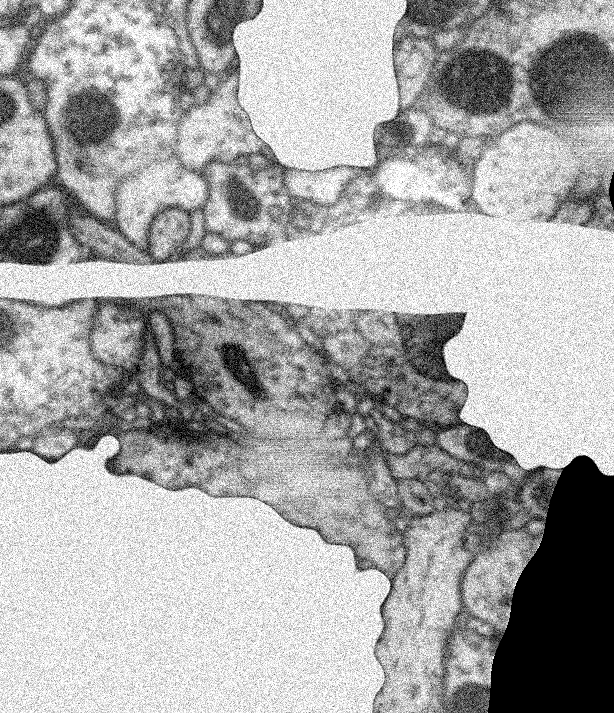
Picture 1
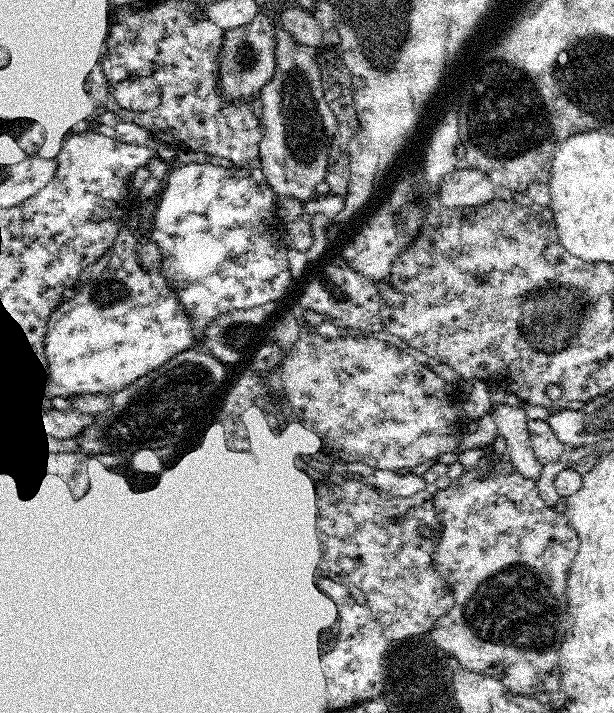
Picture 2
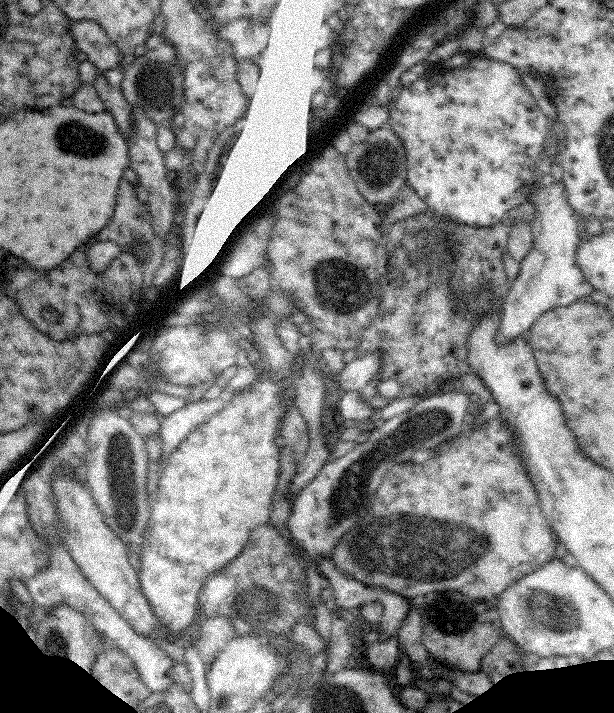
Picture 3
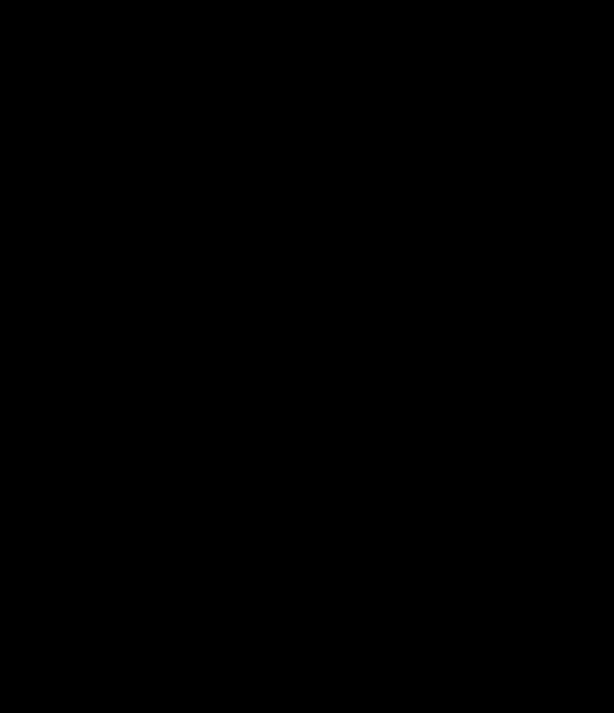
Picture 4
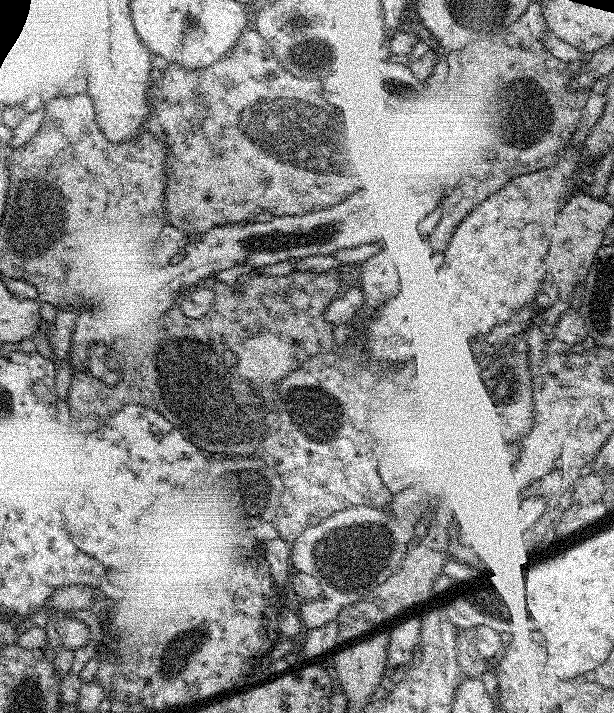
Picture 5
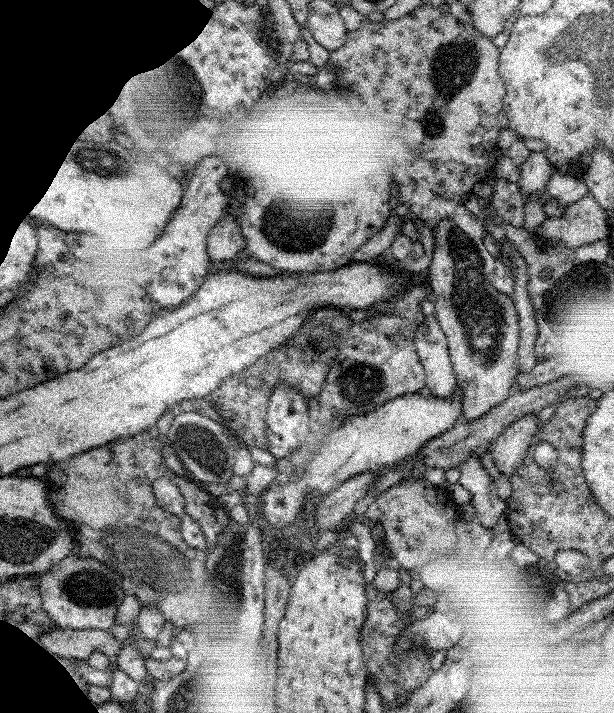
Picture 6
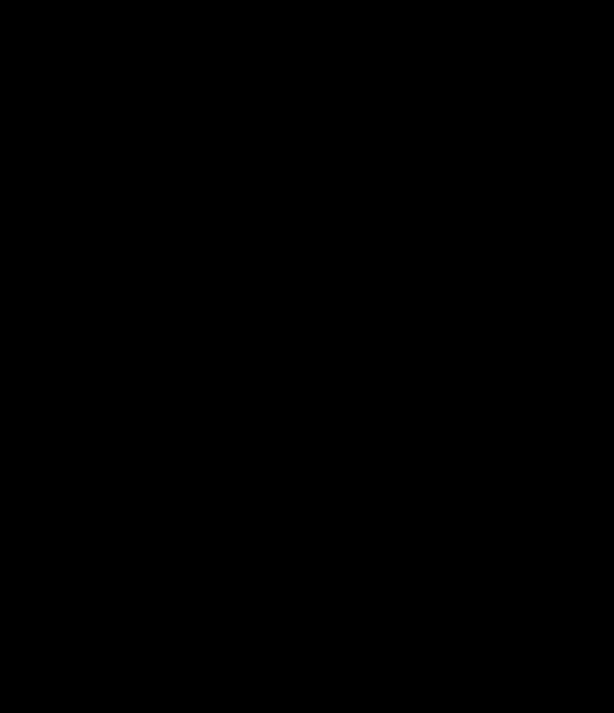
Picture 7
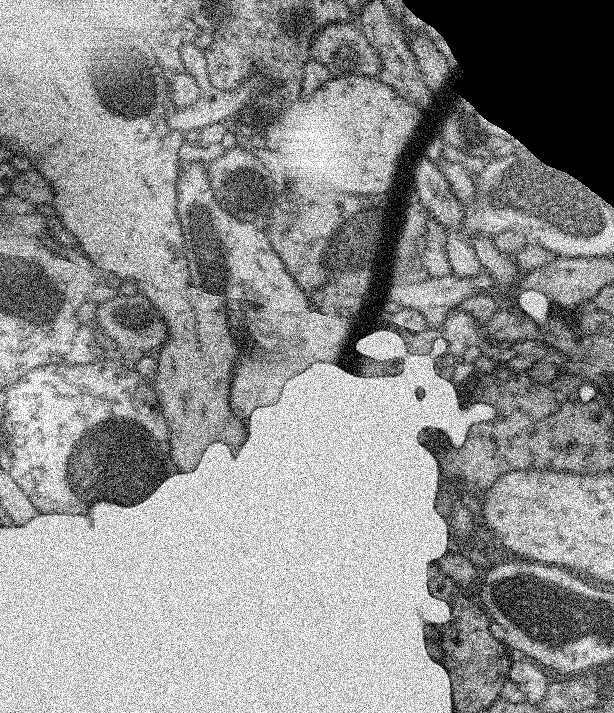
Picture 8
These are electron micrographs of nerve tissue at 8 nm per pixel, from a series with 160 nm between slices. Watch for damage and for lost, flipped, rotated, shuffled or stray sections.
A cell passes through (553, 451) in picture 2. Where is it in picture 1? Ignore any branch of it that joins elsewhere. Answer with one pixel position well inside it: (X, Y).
(396, 439)

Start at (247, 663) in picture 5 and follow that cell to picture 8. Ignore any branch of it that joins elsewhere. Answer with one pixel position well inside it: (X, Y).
(15, 291)

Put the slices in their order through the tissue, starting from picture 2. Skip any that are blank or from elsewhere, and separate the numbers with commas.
2, 1, 8, 6, 3, 5

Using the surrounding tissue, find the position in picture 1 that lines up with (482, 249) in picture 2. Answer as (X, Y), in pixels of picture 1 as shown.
(398, 182)

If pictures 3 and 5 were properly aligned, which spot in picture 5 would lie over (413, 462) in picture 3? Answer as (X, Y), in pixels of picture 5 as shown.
(278, 215)

